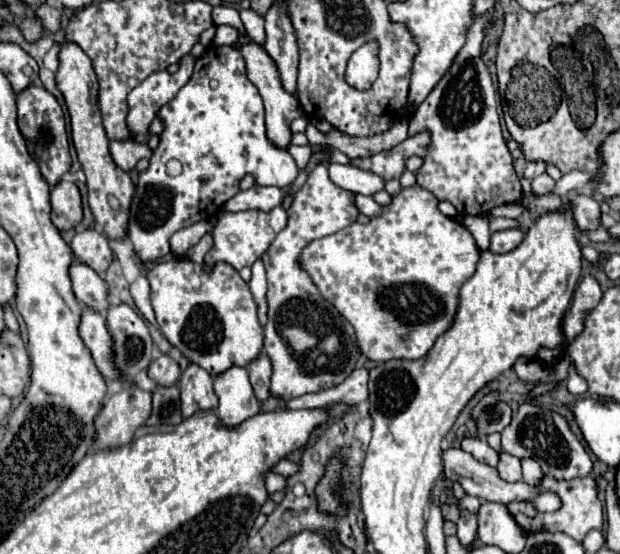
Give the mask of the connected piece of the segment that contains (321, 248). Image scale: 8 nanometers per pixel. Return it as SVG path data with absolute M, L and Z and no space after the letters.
M420 185L406 187L394 195L392 203L384 207L378 217L372 217L368 225L352 223L334 235L316 239L300 257L302 267L308 271L320 293L356 329L360 353L374 363L390 359L414 361L424 357L436 339L452 327L460 287L474 275L478 259L480 249L472 233L462 223L442 215L438 199Z

